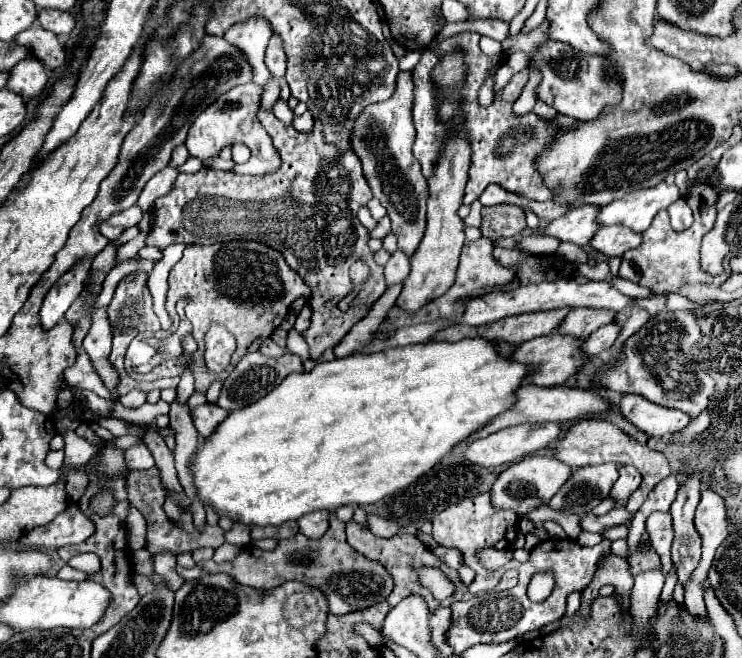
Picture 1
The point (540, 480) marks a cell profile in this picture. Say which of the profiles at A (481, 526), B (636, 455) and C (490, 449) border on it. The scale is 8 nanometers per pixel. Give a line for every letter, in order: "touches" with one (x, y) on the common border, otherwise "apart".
A: touches (501, 510)
B: touches (562, 462)
C: touches (521, 459)

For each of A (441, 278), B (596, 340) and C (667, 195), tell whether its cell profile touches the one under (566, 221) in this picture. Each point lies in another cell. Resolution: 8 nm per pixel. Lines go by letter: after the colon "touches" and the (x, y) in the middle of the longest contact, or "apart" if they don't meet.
A: apart
B: apart
C: touches (596, 216)

